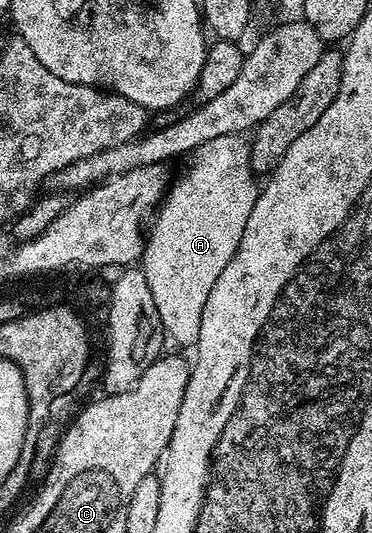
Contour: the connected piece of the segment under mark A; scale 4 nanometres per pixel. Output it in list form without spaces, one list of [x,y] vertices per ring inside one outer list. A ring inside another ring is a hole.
[[[246,135],[206,141],[189,161],[187,173],[170,185],[150,221],[141,271],[149,282],[164,333],[179,344],[194,345],[209,290],[213,290],[213,282],[221,278],[221,270],[234,258],[261,188],[258,183],[255,185],[257,174],[251,168],[251,146]]]

